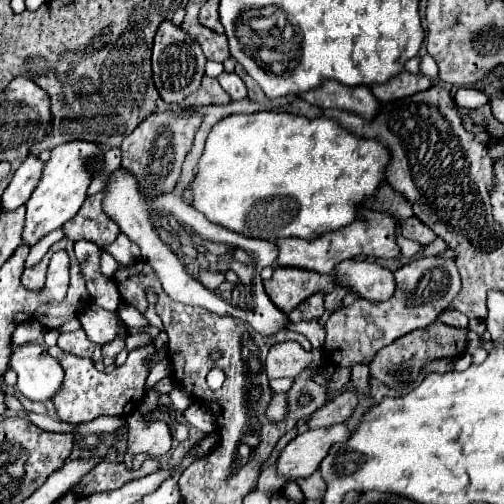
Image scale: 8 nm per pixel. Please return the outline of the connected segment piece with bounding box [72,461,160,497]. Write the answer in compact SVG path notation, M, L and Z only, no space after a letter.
M144 461L144 465L138 471L126 471L124 463L112 465L112 463L98 463L78 485L74 485L72 493L76 497L88 497L92 493L102 493L102 491L114 491L122 487L126 481L144 477L148 473L154 473L160 469L160 461Z

